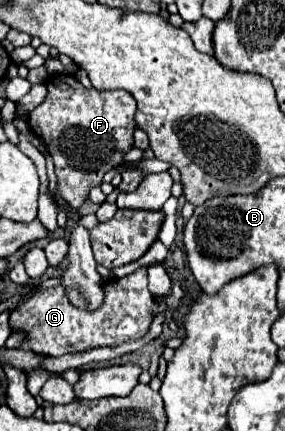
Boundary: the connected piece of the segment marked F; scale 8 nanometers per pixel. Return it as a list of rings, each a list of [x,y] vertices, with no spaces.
[[[71,74],[49,76],[45,86],[47,86],[45,102],[29,114],[29,128],[45,142],[45,148],[49,150],[55,162],[55,174],[59,178],[59,194],[67,198],[67,202],[73,208],[79,208],[87,200],[89,188],[99,186],[103,174],[117,168],[123,162],[123,154],[133,148],[133,132],[135,132],[133,114],[137,110],[137,104],[127,90],[109,90],[109,92],[105,90],[99,92],[95,88],[87,90]]]

